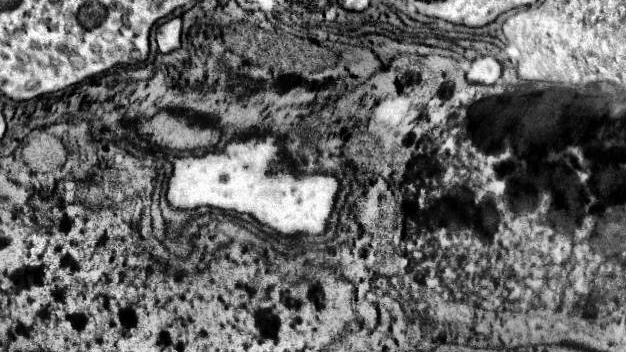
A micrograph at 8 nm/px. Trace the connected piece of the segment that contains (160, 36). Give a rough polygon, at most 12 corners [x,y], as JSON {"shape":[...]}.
{"shape":[[172,17],[158,25],[156,41],[160,53],[180,47],[182,19]]}

